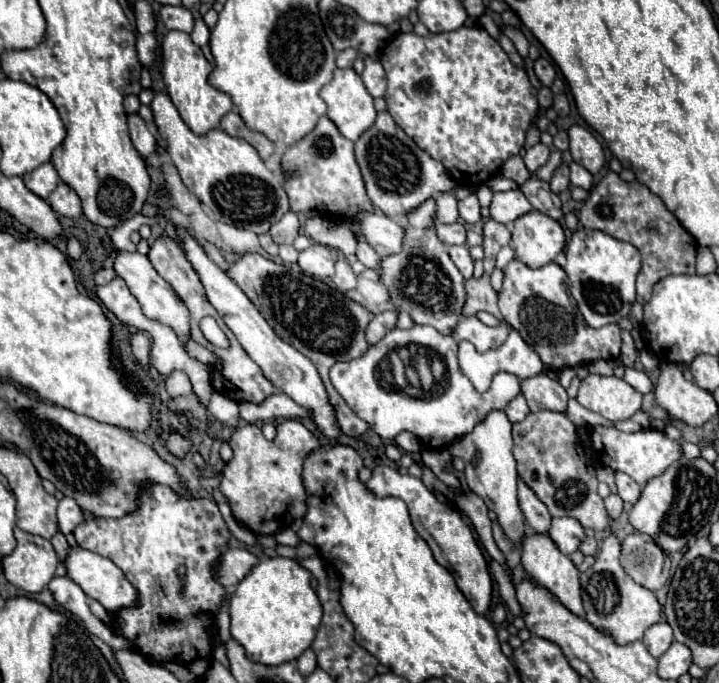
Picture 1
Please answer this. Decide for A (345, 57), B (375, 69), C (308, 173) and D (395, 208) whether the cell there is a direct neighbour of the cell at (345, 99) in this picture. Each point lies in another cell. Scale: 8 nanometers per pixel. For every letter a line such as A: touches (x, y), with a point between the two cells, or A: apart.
A: touches (344, 68)
B: touches (365, 87)
C: touches (338, 130)
D: touches (368, 128)

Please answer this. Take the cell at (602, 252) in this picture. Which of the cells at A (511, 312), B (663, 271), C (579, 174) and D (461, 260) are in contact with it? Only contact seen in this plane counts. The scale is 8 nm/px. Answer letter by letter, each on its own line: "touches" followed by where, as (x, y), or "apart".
A: touches (583, 315)
B: touches (624, 241)
C: apart
D: apart

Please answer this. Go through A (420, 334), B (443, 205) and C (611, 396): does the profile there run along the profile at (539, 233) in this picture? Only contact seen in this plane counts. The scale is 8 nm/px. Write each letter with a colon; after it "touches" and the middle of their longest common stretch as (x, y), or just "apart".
A: apart
B: apart
C: apart

